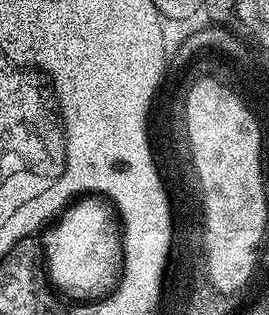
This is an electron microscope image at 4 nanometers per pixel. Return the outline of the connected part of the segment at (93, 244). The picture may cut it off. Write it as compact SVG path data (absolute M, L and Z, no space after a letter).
M84 197L73 202L56 222L42 241L45 268L53 288L62 295L76 295L78 299L94 299L111 292L122 270L122 233L117 214L111 206L103 198Z

